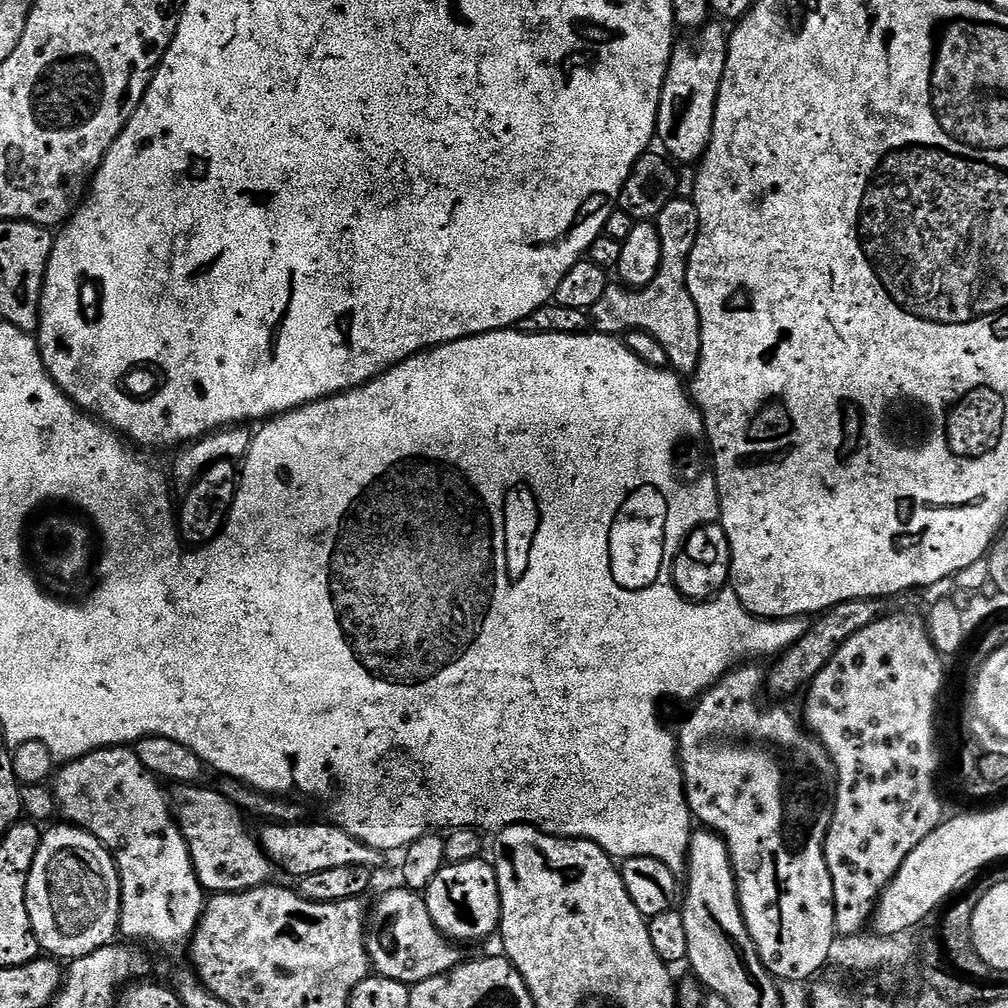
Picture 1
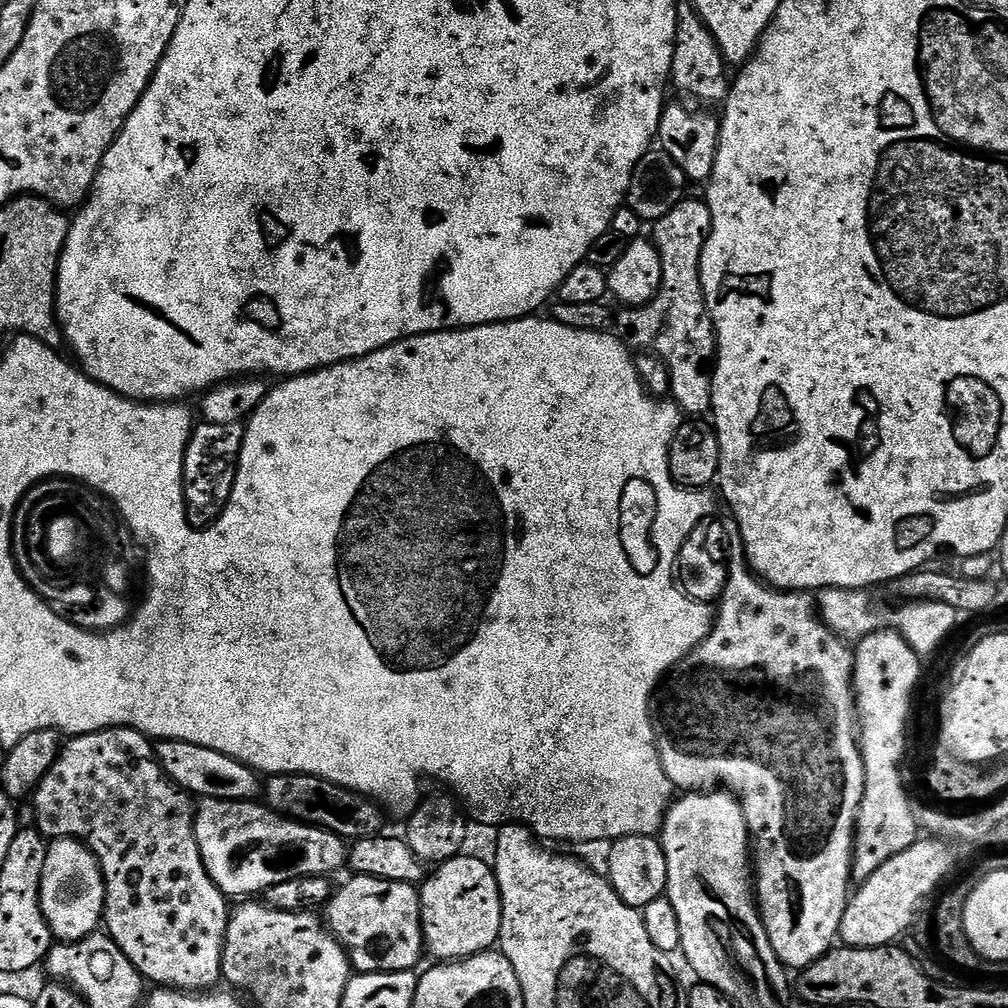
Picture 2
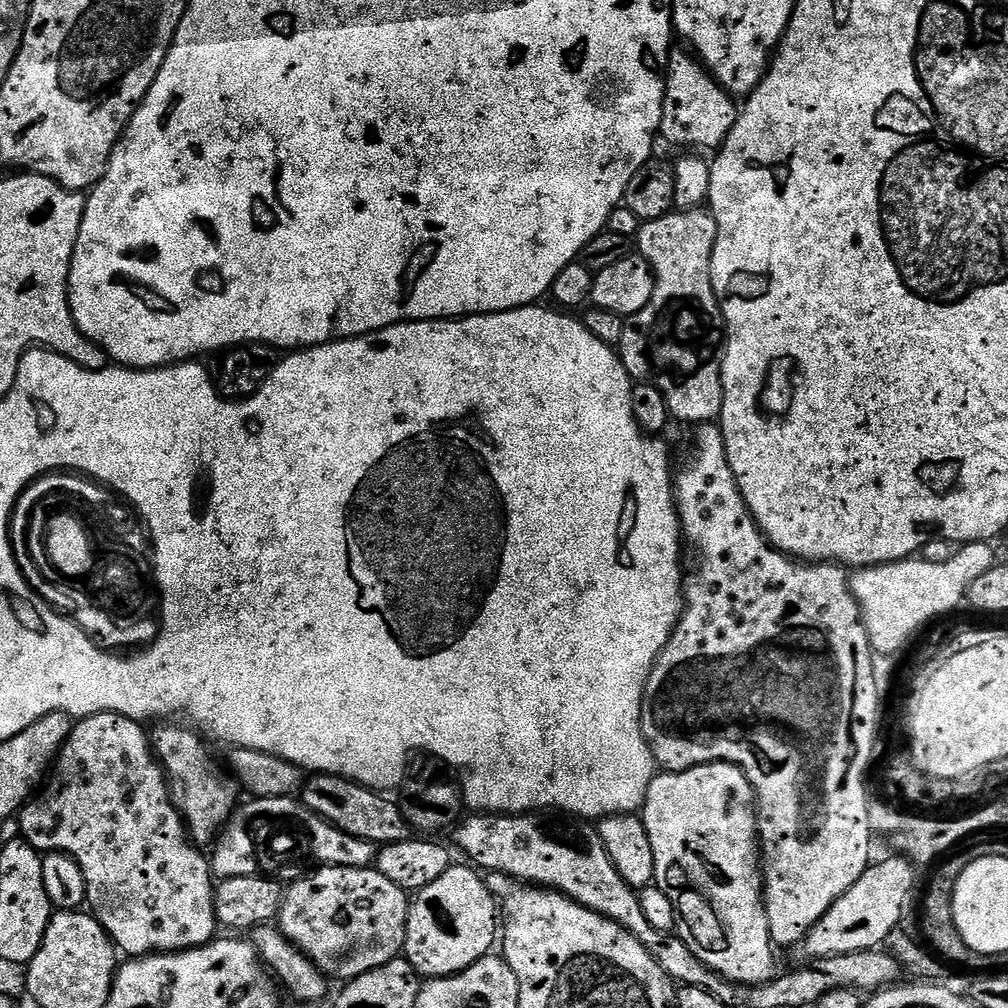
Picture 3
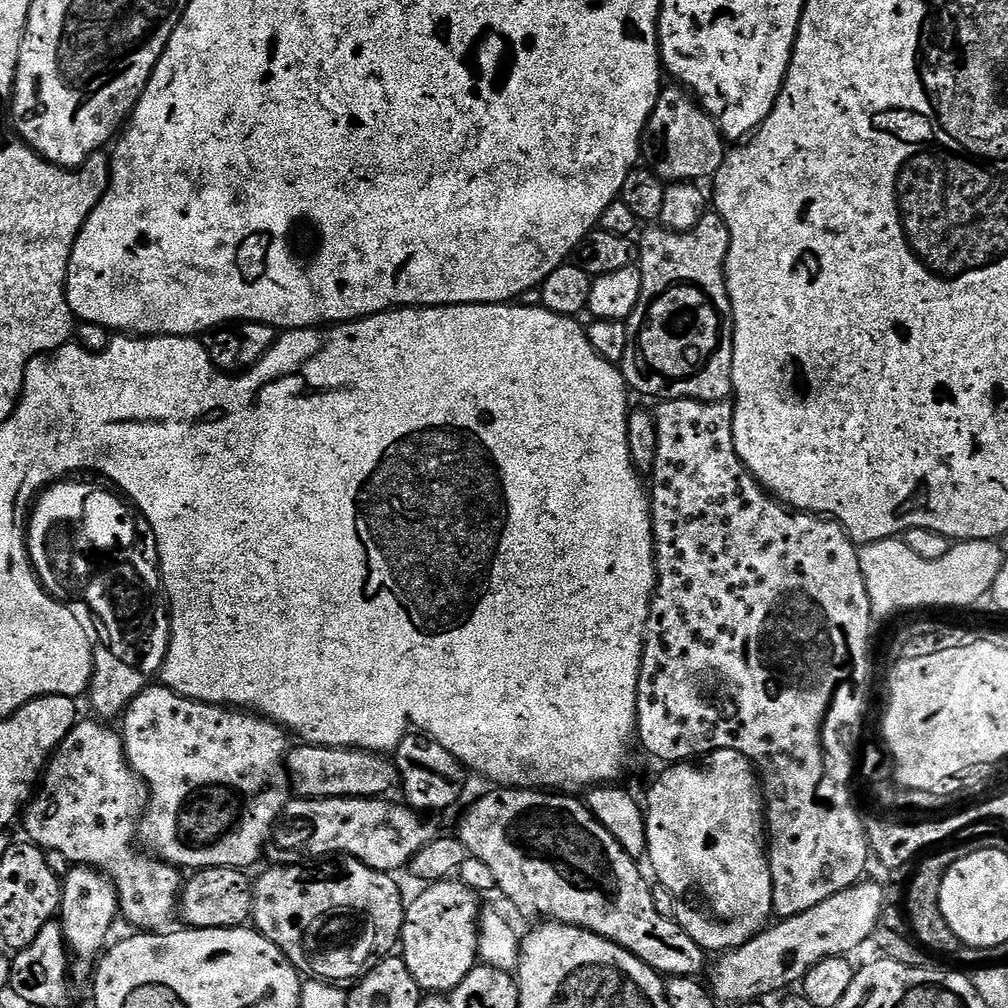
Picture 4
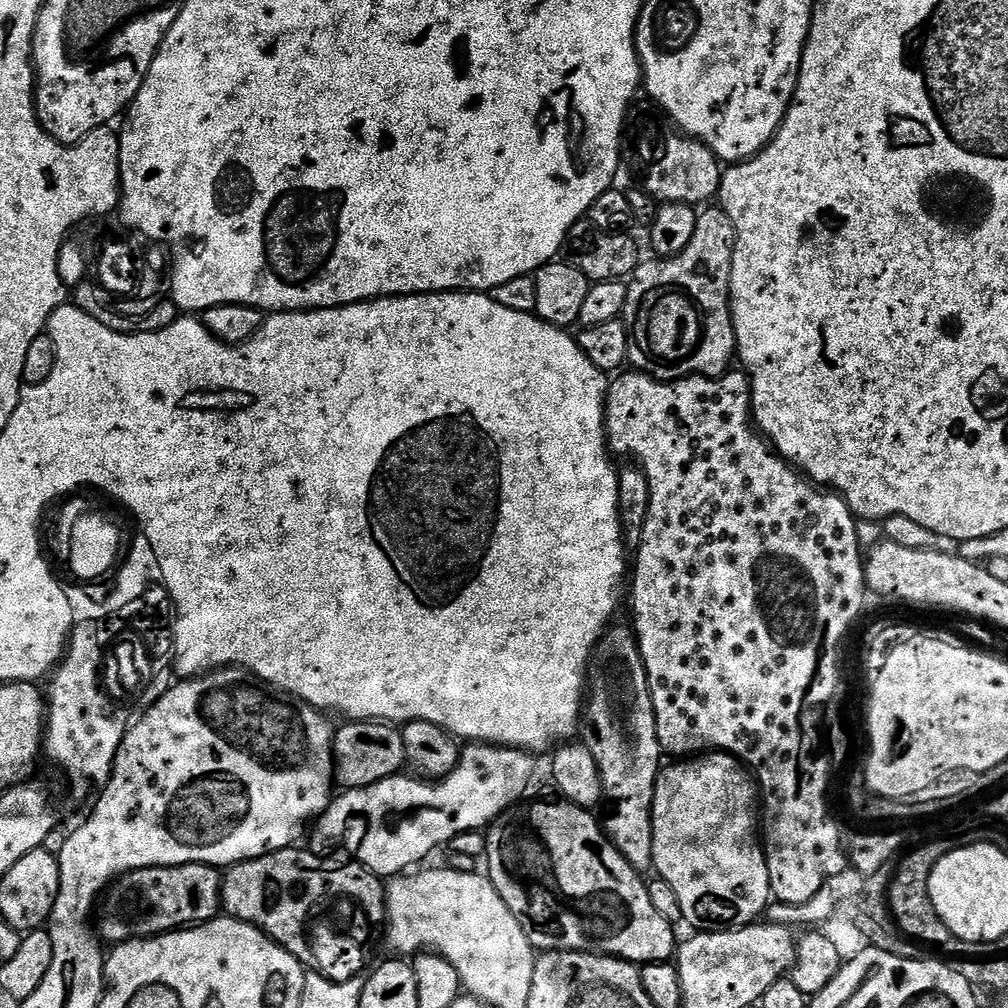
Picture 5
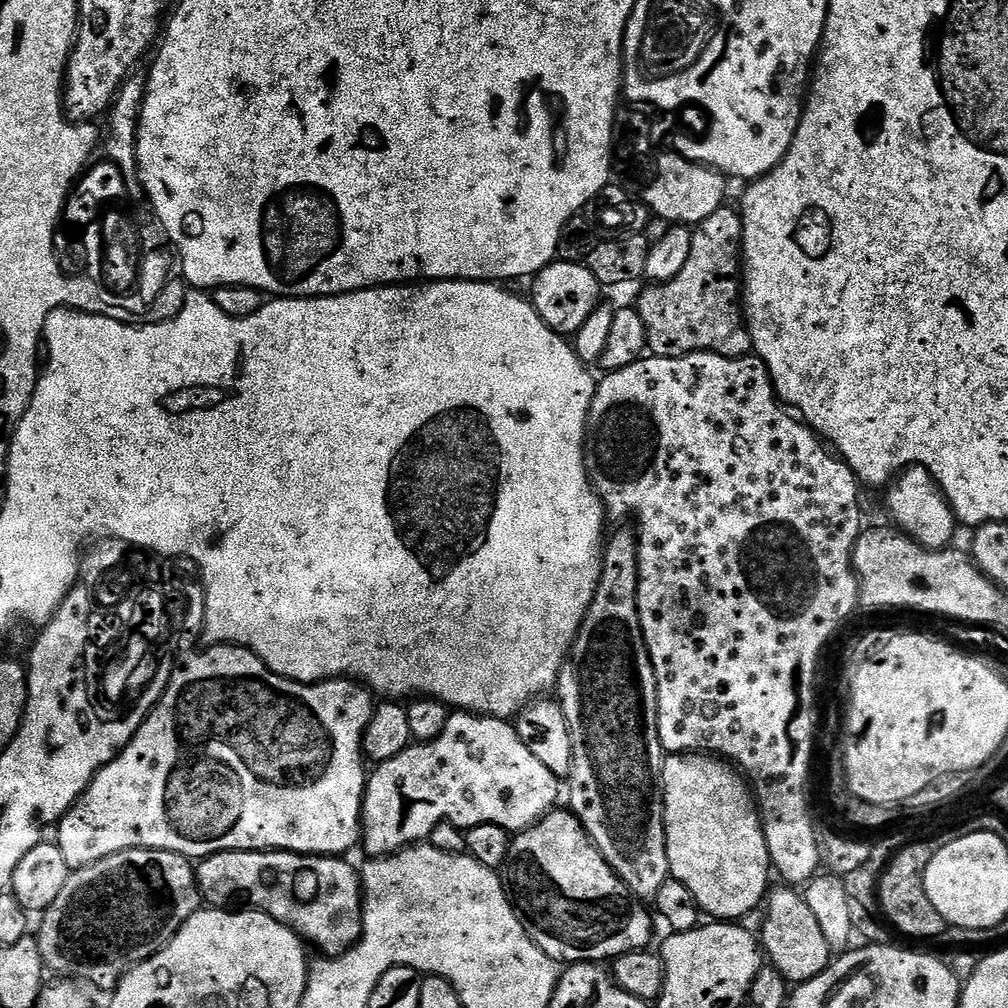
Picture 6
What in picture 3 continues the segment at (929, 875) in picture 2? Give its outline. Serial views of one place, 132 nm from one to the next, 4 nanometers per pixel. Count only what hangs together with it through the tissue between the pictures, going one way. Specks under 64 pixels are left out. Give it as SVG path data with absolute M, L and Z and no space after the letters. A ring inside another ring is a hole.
M892 854L889 860L869 866L862 878L858 878L858 882L854 882L854 886L850 886L834 906L830 906L828 913L804 937L802 949L805 957L841 956L879 949L884 939L901 923L904 907L908 904L908 891L916 880L915 871L912 861L899 854Z

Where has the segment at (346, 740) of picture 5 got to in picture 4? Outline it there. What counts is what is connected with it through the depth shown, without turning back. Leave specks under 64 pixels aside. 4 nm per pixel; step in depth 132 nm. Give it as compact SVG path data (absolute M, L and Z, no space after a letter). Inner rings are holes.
M301 743L299 747L300 748L296 748L296 746L294 746L289 749L288 759L286 761L288 765L290 784L297 797L307 798L310 800L339 800L341 798L384 798L389 795L388 791L390 791L392 787L397 787L397 785L400 784L400 771L396 769L396 761L395 759L389 758L387 755L378 752L370 752L367 748L327 748L321 744L306 743Z

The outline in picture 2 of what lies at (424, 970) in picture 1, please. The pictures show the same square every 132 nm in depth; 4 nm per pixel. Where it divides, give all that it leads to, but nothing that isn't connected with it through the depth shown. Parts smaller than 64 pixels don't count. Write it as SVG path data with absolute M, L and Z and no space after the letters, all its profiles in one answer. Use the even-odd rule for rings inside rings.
M353 875L344 885L337 887L326 904L326 927L339 940L348 953L348 962L357 973L411 972L420 955L425 955L424 931L420 925L420 894L415 884L379 880L373 876Z

